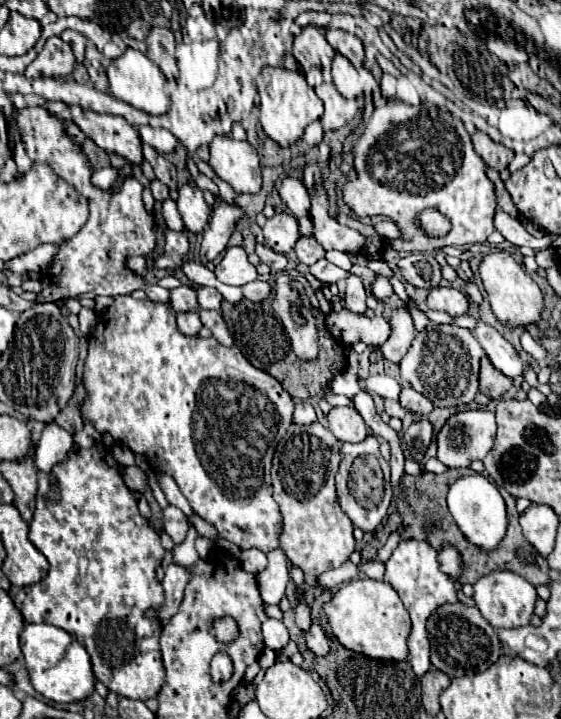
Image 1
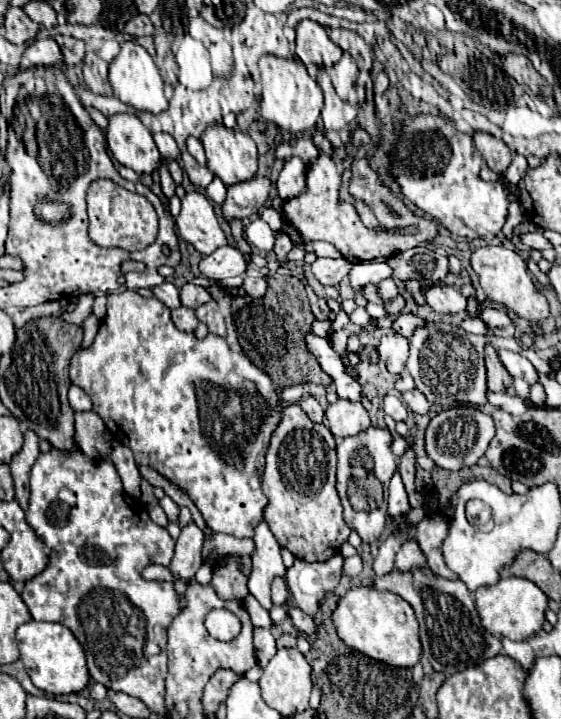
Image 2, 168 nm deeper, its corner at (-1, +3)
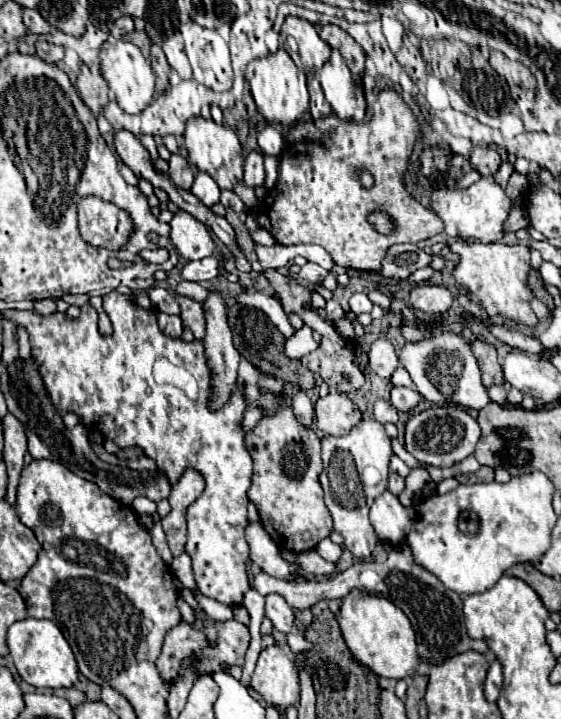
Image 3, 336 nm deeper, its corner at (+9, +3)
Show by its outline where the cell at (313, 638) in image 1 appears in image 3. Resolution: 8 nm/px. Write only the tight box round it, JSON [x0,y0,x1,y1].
[266,594,294,632]

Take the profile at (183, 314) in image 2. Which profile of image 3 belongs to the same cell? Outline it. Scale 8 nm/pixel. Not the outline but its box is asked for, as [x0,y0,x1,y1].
[158,314,182,338]

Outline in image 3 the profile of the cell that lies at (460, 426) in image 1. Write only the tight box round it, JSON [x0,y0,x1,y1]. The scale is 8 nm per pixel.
[406,406,480,468]

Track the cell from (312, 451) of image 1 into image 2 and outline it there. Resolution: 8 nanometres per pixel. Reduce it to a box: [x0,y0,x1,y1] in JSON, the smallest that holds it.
[262,404,350,562]

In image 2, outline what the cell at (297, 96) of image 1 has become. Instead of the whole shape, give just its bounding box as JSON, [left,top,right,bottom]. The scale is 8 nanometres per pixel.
[258,56,324,134]

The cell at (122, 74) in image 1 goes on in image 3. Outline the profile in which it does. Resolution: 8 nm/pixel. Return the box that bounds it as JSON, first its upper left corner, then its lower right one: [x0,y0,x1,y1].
[100,40,154,114]

